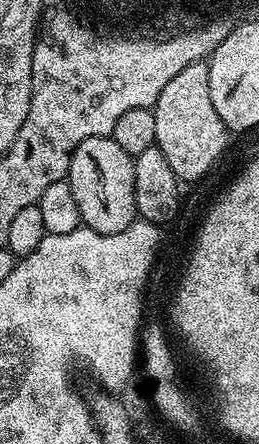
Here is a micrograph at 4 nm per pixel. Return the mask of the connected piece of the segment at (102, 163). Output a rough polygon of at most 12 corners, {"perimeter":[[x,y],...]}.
{"perimeter":[[86,138],[66,177],[80,223],[118,234],[137,219],[134,158]]}

